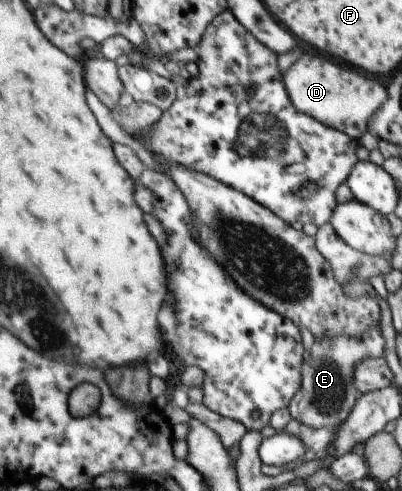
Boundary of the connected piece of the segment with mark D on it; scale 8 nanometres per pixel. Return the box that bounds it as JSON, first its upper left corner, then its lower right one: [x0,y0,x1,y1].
[283,53,386,140]

